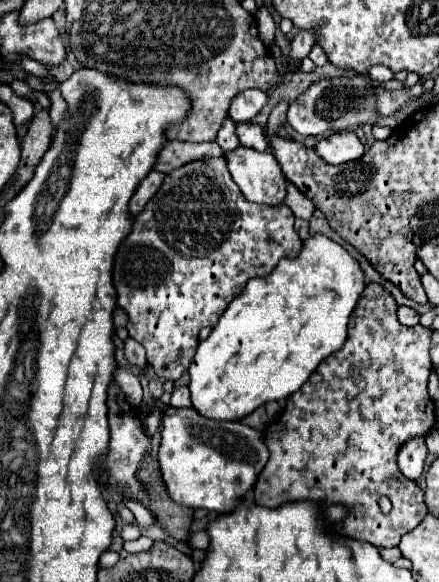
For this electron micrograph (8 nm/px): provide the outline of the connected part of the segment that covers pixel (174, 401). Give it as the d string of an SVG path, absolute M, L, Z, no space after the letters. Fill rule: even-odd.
M188 386L175 389L172 393L170 404L175 408L191 407L192 405Z

